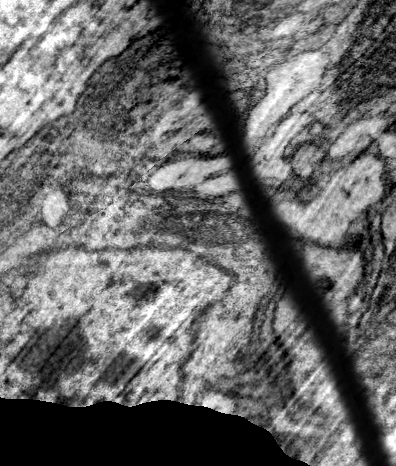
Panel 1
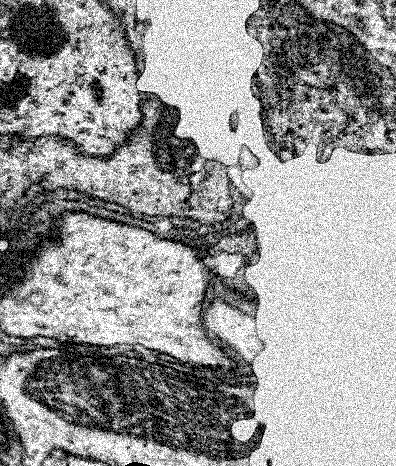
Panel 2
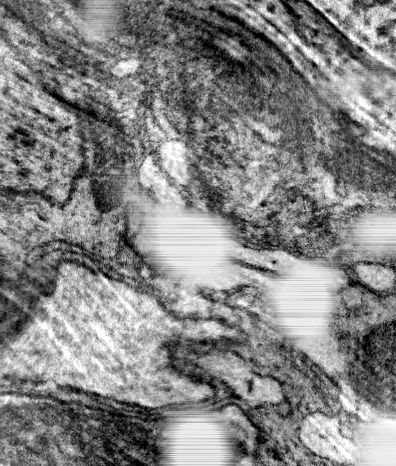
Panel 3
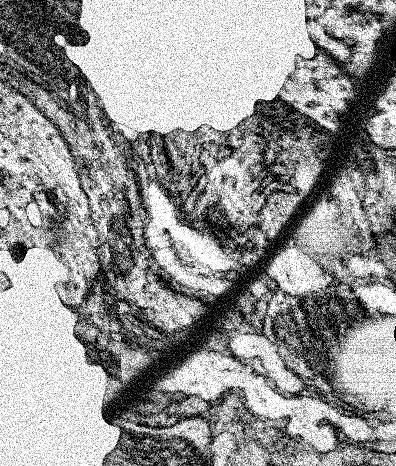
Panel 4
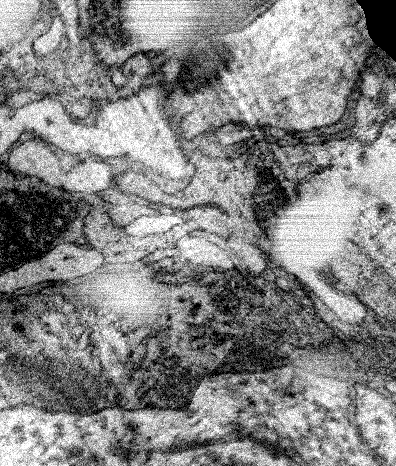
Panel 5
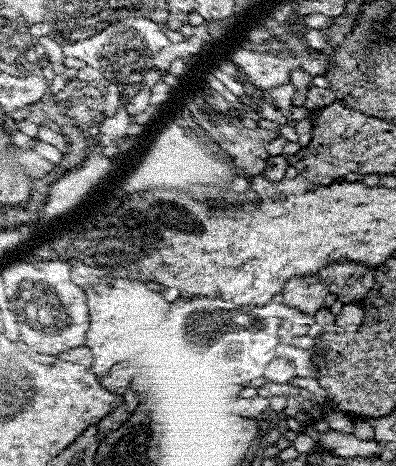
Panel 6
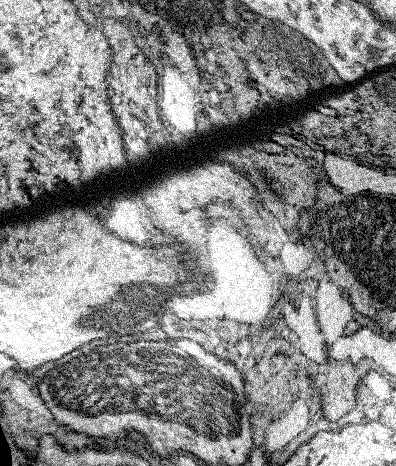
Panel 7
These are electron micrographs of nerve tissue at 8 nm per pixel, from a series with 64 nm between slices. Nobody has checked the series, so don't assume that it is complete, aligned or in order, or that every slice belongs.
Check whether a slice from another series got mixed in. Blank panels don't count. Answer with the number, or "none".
6

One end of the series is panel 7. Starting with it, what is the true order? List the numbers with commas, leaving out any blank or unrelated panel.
7, 5, 4, 1, 2, 3

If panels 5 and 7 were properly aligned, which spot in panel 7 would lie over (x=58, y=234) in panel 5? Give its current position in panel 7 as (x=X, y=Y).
(x=342, y=207)

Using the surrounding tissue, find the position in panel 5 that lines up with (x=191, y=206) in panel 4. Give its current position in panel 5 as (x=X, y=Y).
(x=226, y=286)

